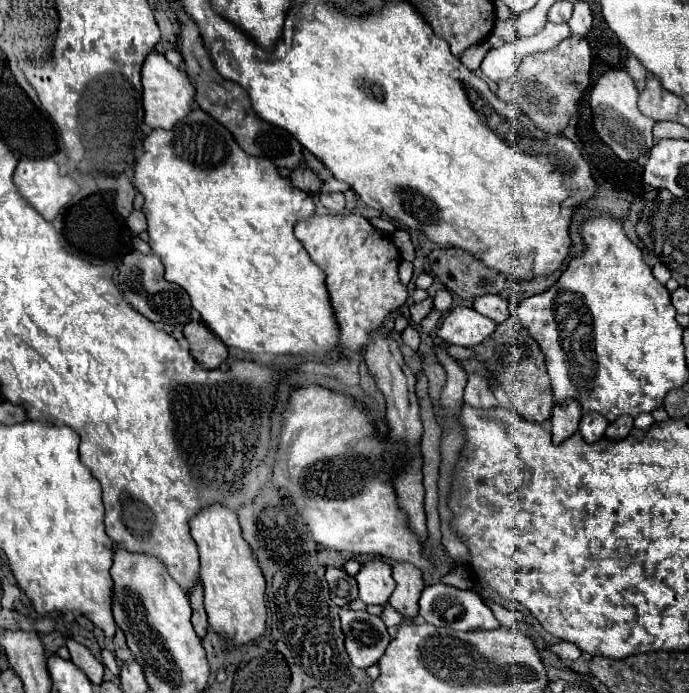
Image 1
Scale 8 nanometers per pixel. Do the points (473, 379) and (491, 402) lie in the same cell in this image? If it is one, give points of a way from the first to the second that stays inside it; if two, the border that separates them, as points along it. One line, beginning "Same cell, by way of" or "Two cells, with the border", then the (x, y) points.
Same cell, by way of (483, 390)

